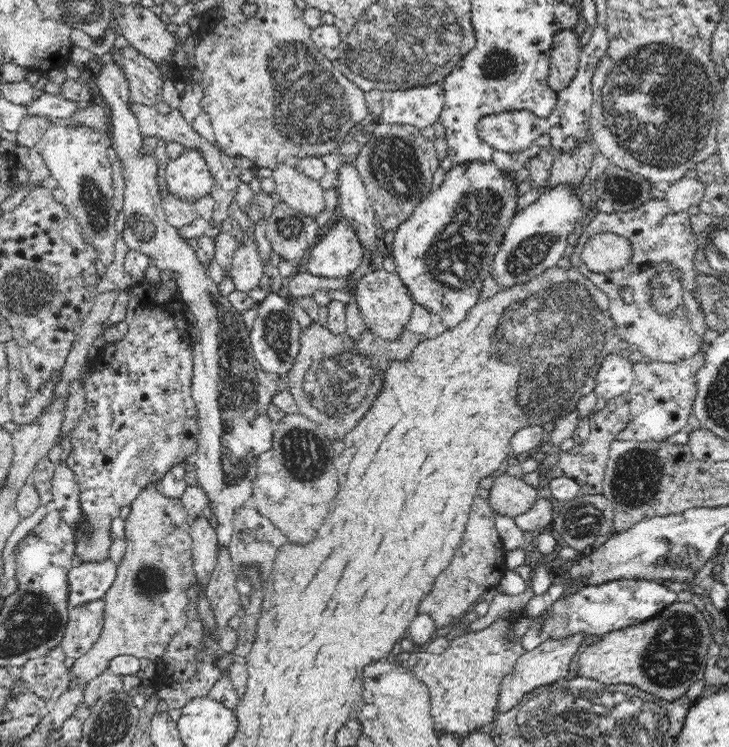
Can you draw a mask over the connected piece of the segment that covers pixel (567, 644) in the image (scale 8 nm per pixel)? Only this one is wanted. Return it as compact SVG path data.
M582 633L576 634L564 640L545 640L534 650L530 650L522 654L514 666L511 674L508 674L501 683L498 694L498 702L496 702L496 714L507 713L511 708L514 708L528 692L540 688L540 686L547 686L549 683L554 683L565 678L569 674L570 661L578 651L582 641L587 636Z

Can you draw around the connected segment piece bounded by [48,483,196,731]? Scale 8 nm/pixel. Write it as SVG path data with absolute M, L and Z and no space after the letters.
M152 483L140 491L130 505L131 511L125 524L126 553L117 567L117 573L104 595L104 628L98 642L94 644L88 654L76 660L72 668L72 676L78 677L78 688L67 690L56 700L54 709L49 712L53 730L60 730L64 721L70 718L76 710L76 706L83 702L85 685L92 679L102 674L109 667L109 663L121 655L131 655L141 661L160 661L165 649L168 647L171 637L182 631L188 618L188 588L196 583L193 571L193 540L190 534L191 522L188 513L182 505L181 499L170 499L160 493L158 484Z

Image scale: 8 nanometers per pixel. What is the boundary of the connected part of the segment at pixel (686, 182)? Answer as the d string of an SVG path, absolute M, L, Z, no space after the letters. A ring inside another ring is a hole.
M683 177L670 184L670 188L660 197L675 213L688 211L691 206L698 206L704 196L704 185L694 178Z

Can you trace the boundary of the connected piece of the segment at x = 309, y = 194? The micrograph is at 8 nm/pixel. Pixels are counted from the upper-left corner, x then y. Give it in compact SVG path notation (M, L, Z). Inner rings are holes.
M285 163L274 168L272 178L280 200L293 210L314 217L325 209L325 193L319 181Z

